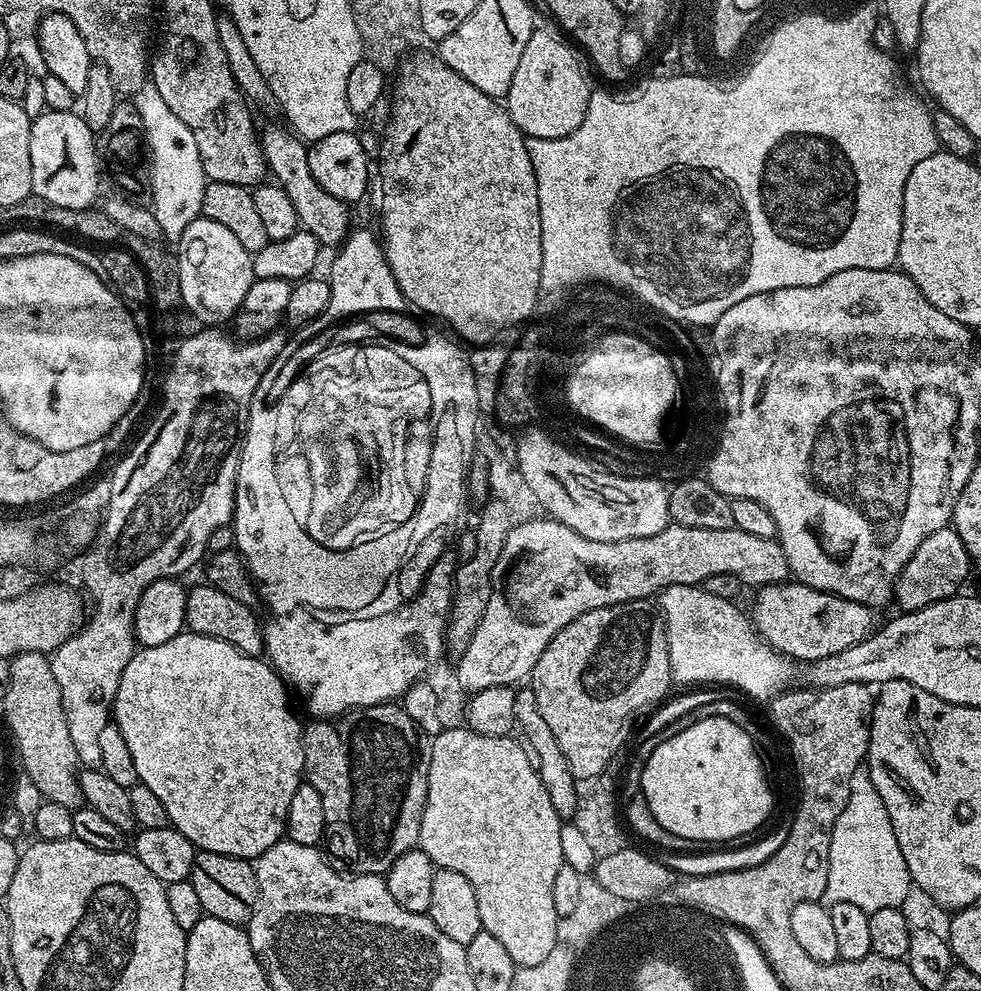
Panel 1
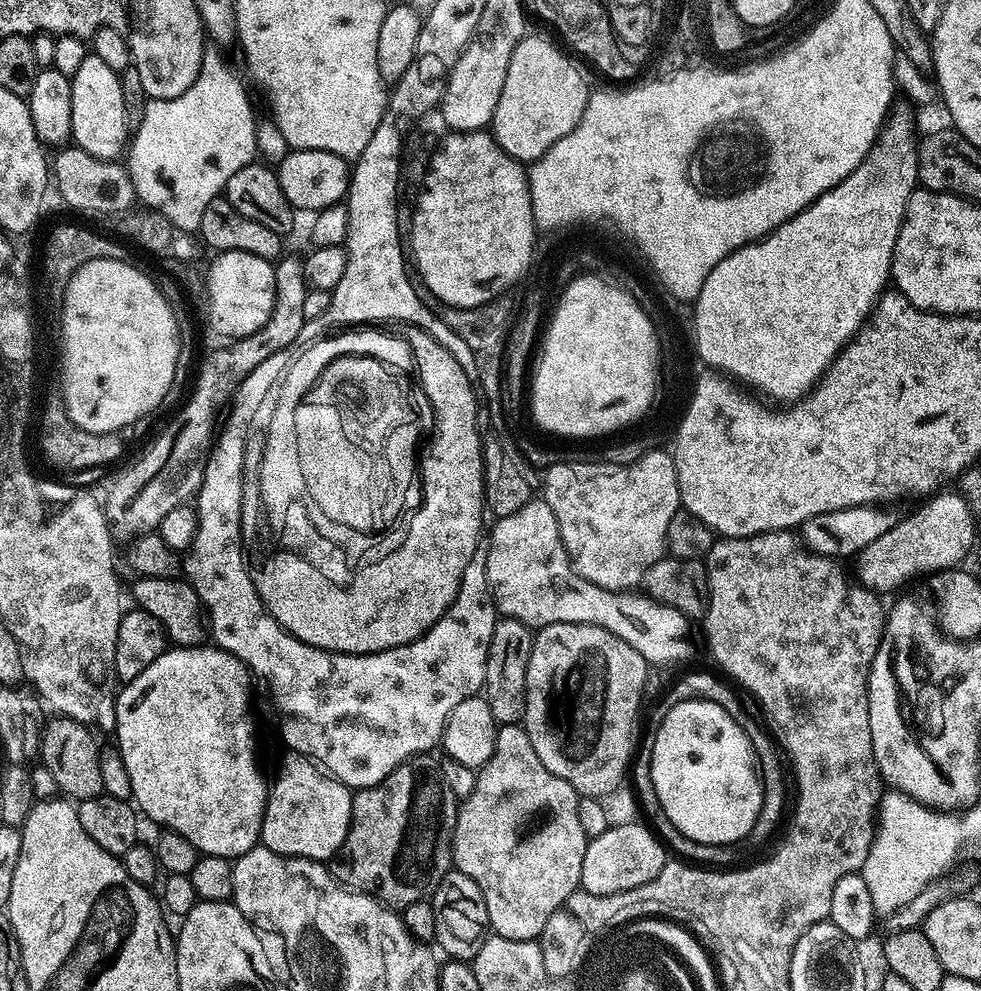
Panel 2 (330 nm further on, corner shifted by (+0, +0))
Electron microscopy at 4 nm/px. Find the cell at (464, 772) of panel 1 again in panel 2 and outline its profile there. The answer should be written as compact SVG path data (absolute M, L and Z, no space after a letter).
M502 724L497 727L494 754L490 754L488 761L476 773L474 794L470 794L470 798L466 798L459 805L452 835L452 863L455 871L466 874L466 878L474 878L474 882L478 882L478 890L482 890L482 898L486 898L488 927L495 935L515 940L536 940L542 934L542 926L546 926L550 914L561 911L567 905L570 894L574 894L580 888L582 858L586 858L586 846L590 838L582 830L578 818L579 801L580 796L574 790L574 786L570 786L570 782L558 778L558 774L550 774L550 770L546 770L546 766L542 766L538 754L534 754L534 746L530 746L530 738L523 726Z

